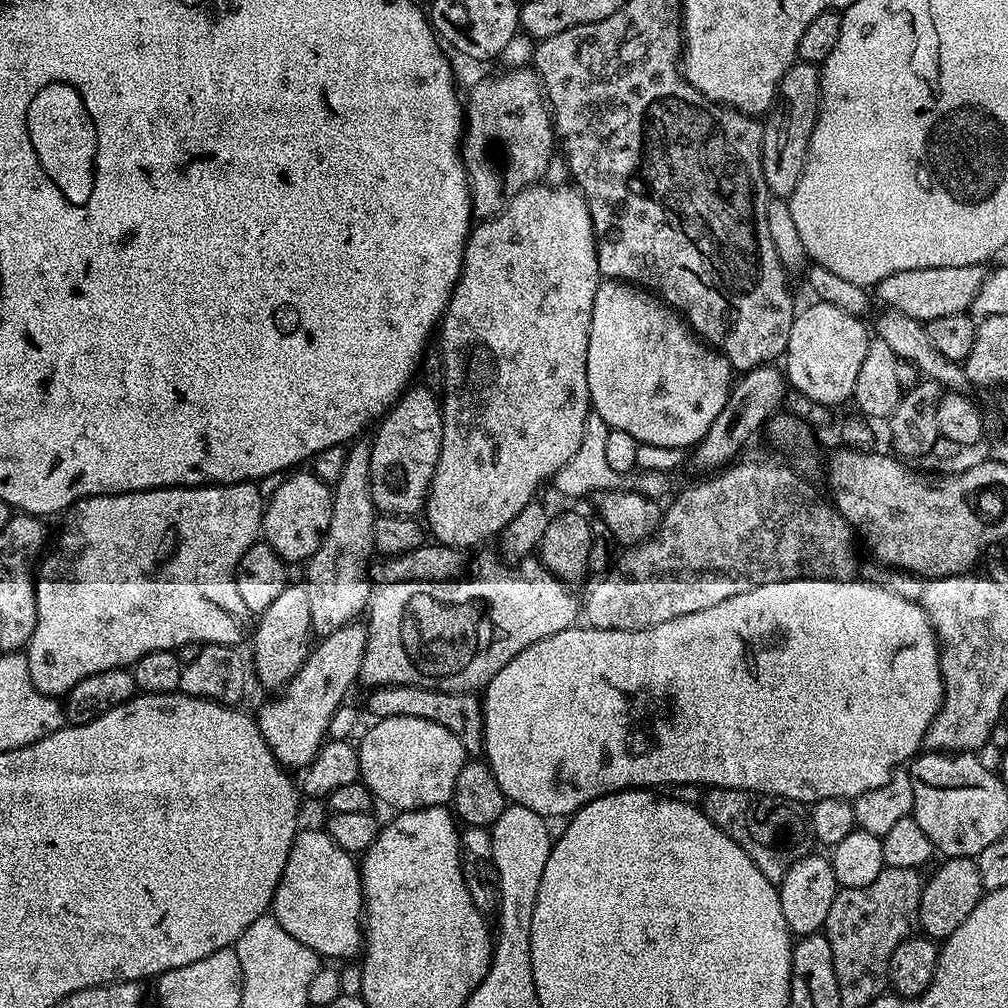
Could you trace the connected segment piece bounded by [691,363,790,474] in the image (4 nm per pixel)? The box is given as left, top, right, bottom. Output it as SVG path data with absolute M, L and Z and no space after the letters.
M775 363L763 364L743 373L733 383L722 414L718 414L718 418L714 418L708 433L700 439L699 444L695 445L694 451L691 453L691 455L693 454L693 466L700 472L706 472L702 474L712 474L731 465L739 457L736 455L743 450L748 439L759 428L761 431L768 421L781 411L780 403L783 402L787 392L790 392L787 375Z

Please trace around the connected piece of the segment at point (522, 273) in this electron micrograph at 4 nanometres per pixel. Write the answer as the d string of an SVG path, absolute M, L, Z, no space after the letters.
M537 182L531 188L524 188L508 205L489 220L480 220L469 231L468 243L464 245L464 263L460 266L460 281L452 290L448 308L438 325L440 341L438 347L444 358L444 386L442 389L442 442L436 472L426 497L426 528L431 539L437 544L451 548L469 550L475 544L497 537L524 506L534 500L540 480L552 478L563 464L578 450L583 428L590 413L588 379L586 378L586 354L590 318L594 310L594 294L602 283L596 258L596 235L592 229L592 219L588 203L575 187L550 188Z

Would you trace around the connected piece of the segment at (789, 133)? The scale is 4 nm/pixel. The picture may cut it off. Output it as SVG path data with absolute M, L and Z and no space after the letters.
M797 62L786 70L776 92L772 111L763 117L762 174L773 197L787 198L802 178L804 163L808 157L810 138L814 134L816 119L820 113L820 70L815 64Z

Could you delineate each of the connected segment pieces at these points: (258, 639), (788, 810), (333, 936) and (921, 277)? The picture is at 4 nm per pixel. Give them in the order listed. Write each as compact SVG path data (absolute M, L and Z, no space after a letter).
M289 583L288 587L282 590L282 594L278 594L278 599L266 606L264 612L259 613L250 636L250 664L251 667L252 664L256 667L256 676L260 679L261 686L276 688L272 690L283 689L304 665L313 640L310 594L303 583Z
M708 788L704 793L702 810L710 818L710 822L714 822L714 826L718 826L718 830L722 830L734 842L738 842L738 846L742 846L742 850L746 850L746 854L750 854L750 862L754 862L754 866L758 866L758 870L762 870L762 874L766 874L766 878L773 882L779 882L786 874L786 870L790 870L790 866L794 866L794 862L798 862L803 856L807 856L813 851L814 837L810 812L805 805L796 800L787 800L781 796L765 796L763 792L747 792L733 788Z
M306 828L296 833L296 841L292 843L272 899L270 914L290 938L298 938L302 946L314 950L321 958L333 956L336 960L348 960L351 956L359 957L364 891L357 857L335 844L327 831Z
M983 264L970 266L938 266L922 270L898 270L898 274L879 277L880 284L874 288L874 296L881 300L884 308L893 308L906 318L914 318L927 322L934 318L942 318L945 314L962 314L972 307L978 290L982 290L982 282L986 275Z

